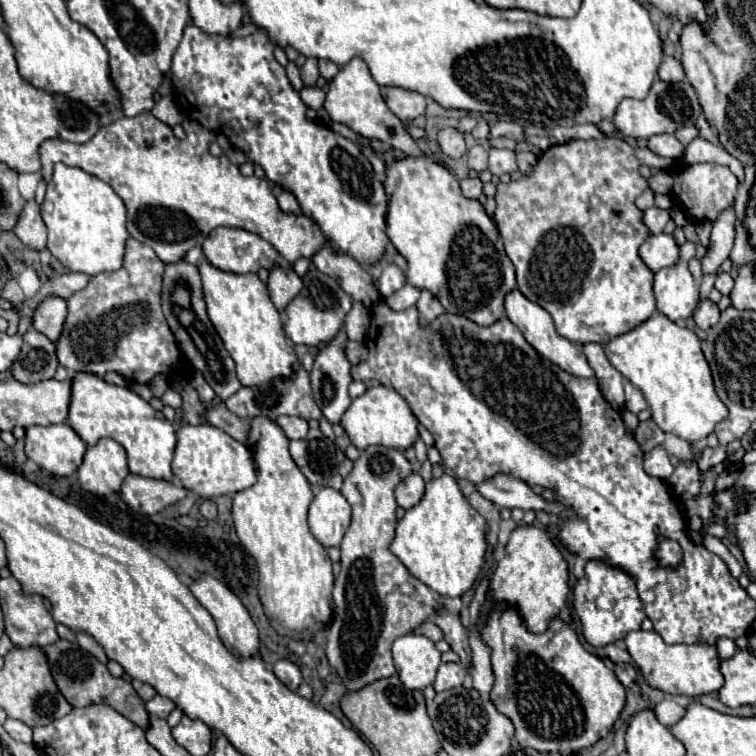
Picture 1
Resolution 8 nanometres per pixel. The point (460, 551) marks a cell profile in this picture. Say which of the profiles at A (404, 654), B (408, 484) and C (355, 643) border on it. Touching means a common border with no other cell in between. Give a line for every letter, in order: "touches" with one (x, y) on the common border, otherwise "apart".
A: apart
B: touches (421, 498)
C: touches (405, 566)

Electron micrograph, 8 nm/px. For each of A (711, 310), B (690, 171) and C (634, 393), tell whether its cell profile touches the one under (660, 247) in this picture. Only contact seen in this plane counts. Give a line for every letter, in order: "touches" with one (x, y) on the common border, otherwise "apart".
A: apart
B: apart
C: apart

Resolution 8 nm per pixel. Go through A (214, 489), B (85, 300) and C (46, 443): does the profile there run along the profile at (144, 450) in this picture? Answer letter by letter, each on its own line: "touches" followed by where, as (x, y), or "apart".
A: touches (173, 454)
B: touches (88, 372)
C: touches (77, 433)

